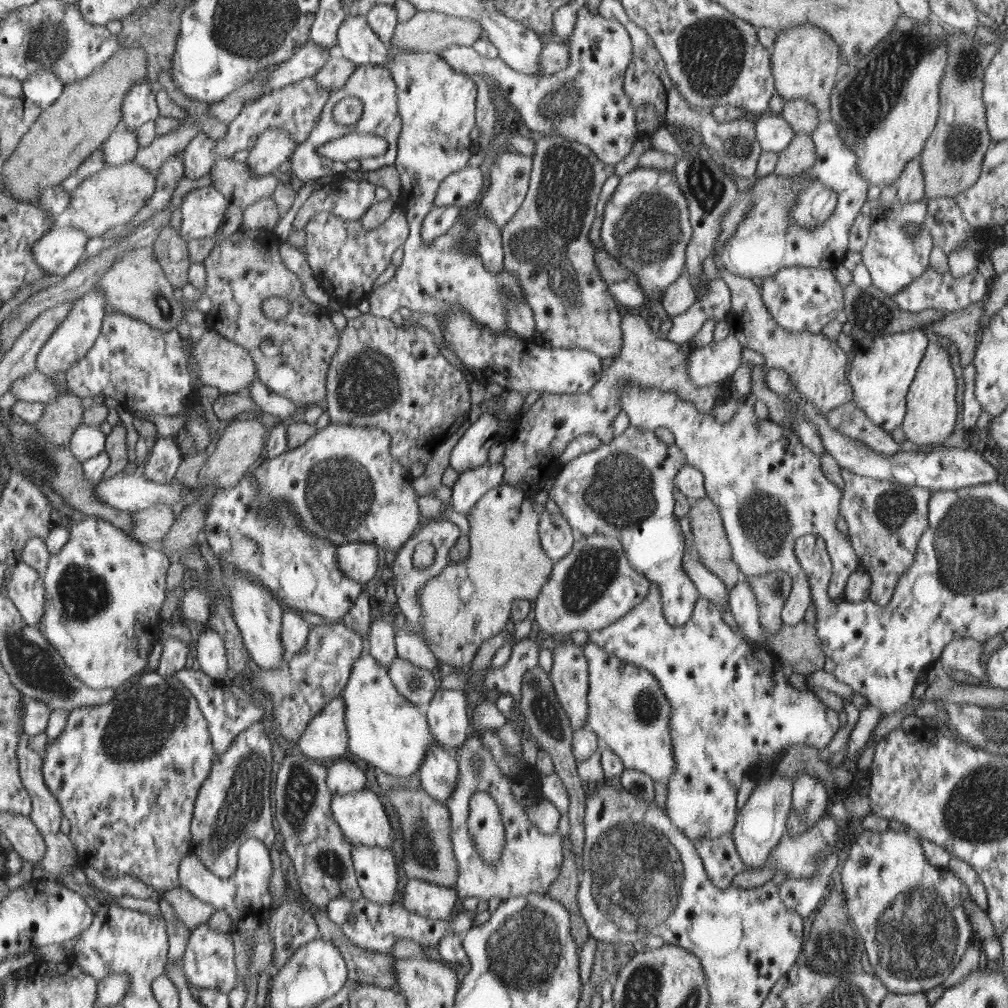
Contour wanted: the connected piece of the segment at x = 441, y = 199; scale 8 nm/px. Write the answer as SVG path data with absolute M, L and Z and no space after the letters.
M466 166L462 170L458 170L449 174L440 184L437 194L434 198L434 207L438 205L458 205L463 210L466 207L472 207L485 192L487 185L484 184L484 176L480 167Z

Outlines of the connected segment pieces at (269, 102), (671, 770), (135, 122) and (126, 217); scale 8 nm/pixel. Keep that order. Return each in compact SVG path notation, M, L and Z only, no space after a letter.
M314 77L303 78L296 82L290 82L282 88L272 90L256 98L256 100L244 105L238 116L225 128L225 131L216 140L210 138L204 127L198 125L198 134L191 139L182 154L182 165L184 165L184 176L189 178L200 178L210 173L214 160L220 158L230 159L239 150L250 150L261 133L272 128L282 127L284 132L290 132L292 140L298 145L308 138L312 132L316 120L320 118L322 110L331 90L324 88Z
M588 642L585 654L589 661L590 715L587 728L620 757L627 769L646 774L654 783L665 785L675 776L674 735L671 733L671 704L662 685L645 668L628 663Z
M148 79L134 83L124 102L122 123L128 128L138 130L144 122L158 118L160 110L156 105L158 102L155 93Z
M130 161L106 165L81 182L70 194L70 202L66 208L70 212L70 226L83 230L89 239L102 237L107 230L131 223L155 194L157 187L158 180L154 173L140 163Z

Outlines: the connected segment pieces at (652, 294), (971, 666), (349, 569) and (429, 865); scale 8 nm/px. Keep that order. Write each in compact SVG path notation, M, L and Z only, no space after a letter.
M638 166L619 177L619 185L604 209L600 235L603 250L622 263L630 274L633 271L637 275L636 283L640 289L643 289L647 303L662 301L664 292L671 286L670 284L674 284L680 278L684 262L687 262L684 250L687 250L687 245L694 237L690 221L690 203L684 196L676 176L668 178L660 170Z
M958 637L950 641L939 658L946 669L962 670L972 675L983 675L981 667L986 642L978 641L970 637Z
M348 543L340 545L336 552L340 571L359 580L360 584L377 580L375 574L378 570L378 547L374 543Z
M398 783L392 792L386 792L394 806L404 841L402 868L406 876L453 888L459 880L459 863L456 862L454 842L451 840L451 811L447 805L426 793L422 786L413 790L406 783Z

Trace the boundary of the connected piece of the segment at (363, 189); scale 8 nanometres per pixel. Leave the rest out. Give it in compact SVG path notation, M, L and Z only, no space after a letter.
M368 180L324 184L313 190L296 214L296 220L310 220L318 212L332 212L344 220L358 220L376 202L375 185Z

